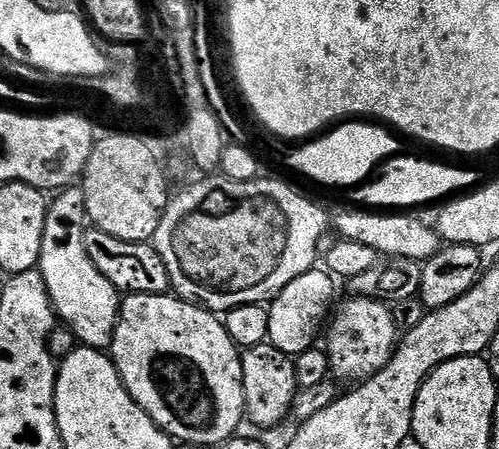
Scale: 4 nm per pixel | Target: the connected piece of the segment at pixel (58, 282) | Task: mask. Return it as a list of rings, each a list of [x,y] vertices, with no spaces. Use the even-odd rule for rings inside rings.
[[[68,187],[47,206],[45,235],[41,235],[41,255],[38,271],[44,277],[55,316],[73,331],[76,342],[89,349],[107,351],[119,322],[121,294],[97,271],[89,251],[85,251],[83,234],[88,228],[87,210],[83,207],[83,191]]]

